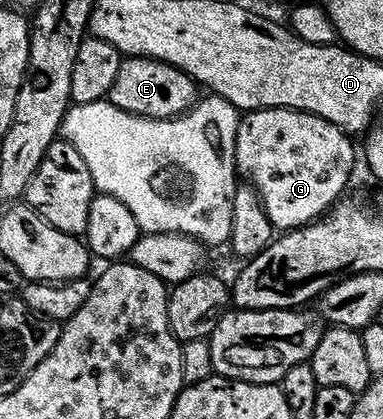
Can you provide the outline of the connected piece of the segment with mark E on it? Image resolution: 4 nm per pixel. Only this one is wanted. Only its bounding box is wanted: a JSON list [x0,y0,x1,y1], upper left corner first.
[108,58,199,120]

